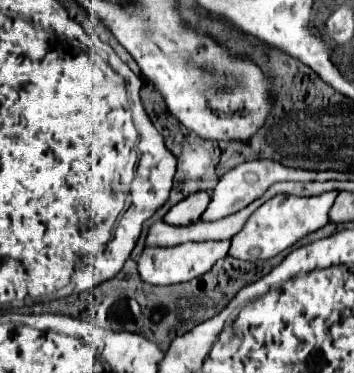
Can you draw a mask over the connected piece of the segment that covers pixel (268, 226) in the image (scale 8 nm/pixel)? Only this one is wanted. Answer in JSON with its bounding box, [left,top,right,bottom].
[230,191,338,259]

